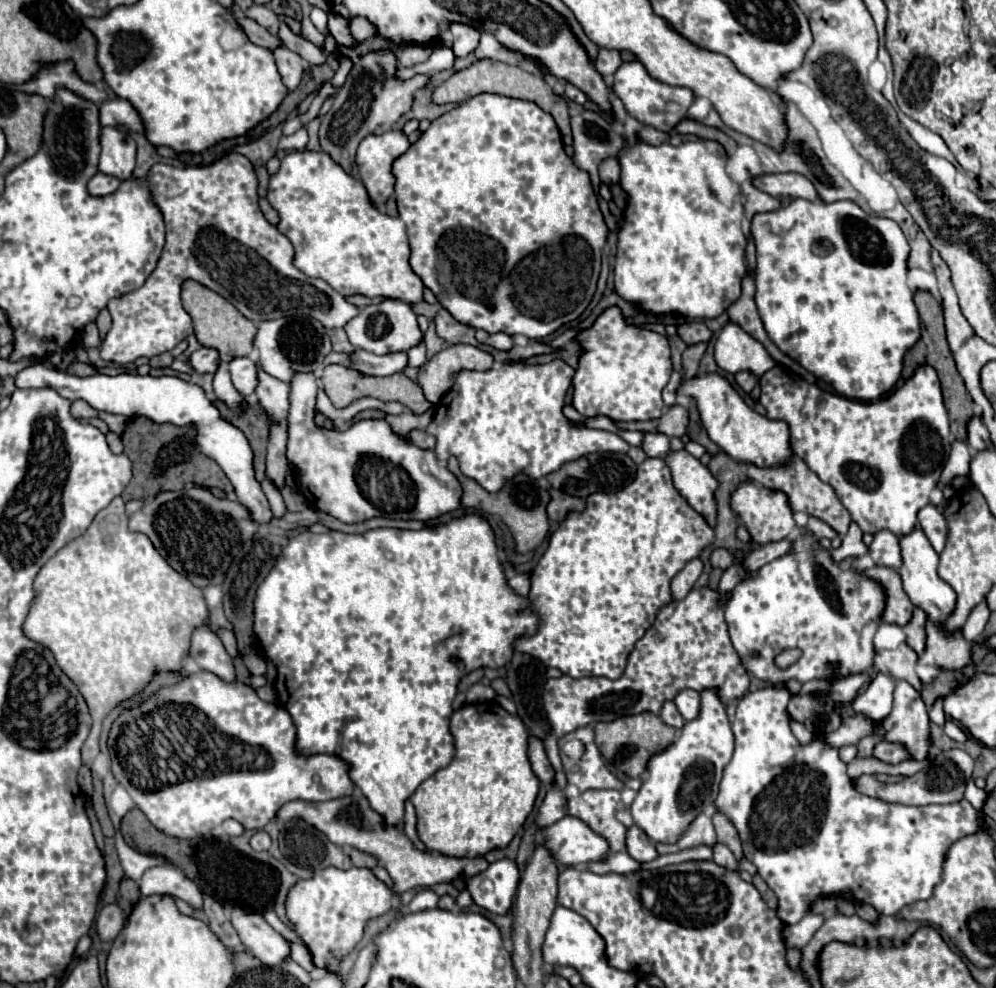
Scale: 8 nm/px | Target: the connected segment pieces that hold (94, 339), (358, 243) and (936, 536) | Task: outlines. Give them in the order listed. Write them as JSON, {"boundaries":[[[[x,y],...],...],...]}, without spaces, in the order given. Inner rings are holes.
{"boundaries":[[[[90,322],[82,328],[82,340],[86,348],[98,348],[100,346],[100,338],[98,338],[98,328],[96,322]]],[[[290,152],[282,158],[282,164],[268,182],[268,202],[278,212],[278,230],[290,238],[294,246],[294,266],[312,278],[328,282],[342,296],[362,294],[362,296],[382,296],[396,298],[406,304],[422,302],[422,280],[414,274],[408,258],[410,246],[406,236],[406,226],[400,218],[382,214],[372,202],[364,184],[342,170],[326,152]]],[[[928,504],[926,508],[922,508],[918,512],[918,520],[920,520],[920,528],[924,530],[932,548],[940,554],[944,550],[944,544],[948,538],[948,526],[946,526],[946,518],[944,518],[942,510],[934,504]]]]}

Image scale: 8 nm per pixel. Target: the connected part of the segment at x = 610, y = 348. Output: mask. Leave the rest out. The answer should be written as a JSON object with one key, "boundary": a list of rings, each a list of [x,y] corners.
{"boundary":[[[614,306],[604,310],[592,328],[578,334],[584,346],[576,374],[572,406],[584,416],[604,414],[618,422],[660,418],[666,410],[662,388],[670,380],[670,344],[666,336],[652,330],[640,330],[624,322],[622,312]]]}

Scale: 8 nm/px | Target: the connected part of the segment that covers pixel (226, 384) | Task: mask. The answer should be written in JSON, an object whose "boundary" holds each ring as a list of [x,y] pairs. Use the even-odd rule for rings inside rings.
{"boundary":[[[220,364],[218,372],[214,376],[214,392],[218,396],[220,402],[226,402],[226,406],[230,406],[232,410],[242,410],[246,404],[246,398],[242,394],[238,394],[238,390],[234,388],[232,380],[230,380],[230,372]]]}

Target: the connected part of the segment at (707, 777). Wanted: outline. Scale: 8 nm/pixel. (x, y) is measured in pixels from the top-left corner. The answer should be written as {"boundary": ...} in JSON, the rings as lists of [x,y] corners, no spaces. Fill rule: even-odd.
{"boundary":[[[716,688],[700,692],[700,714],[698,718],[684,724],[680,736],[662,752],[648,760],[652,772],[640,786],[636,800],[630,806],[634,824],[642,828],[654,842],[676,842],[690,822],[710,808],[718,796],[722,770],[730,762],[734,752],[734,734],[726,716],[726,706],[718,696]]]}

